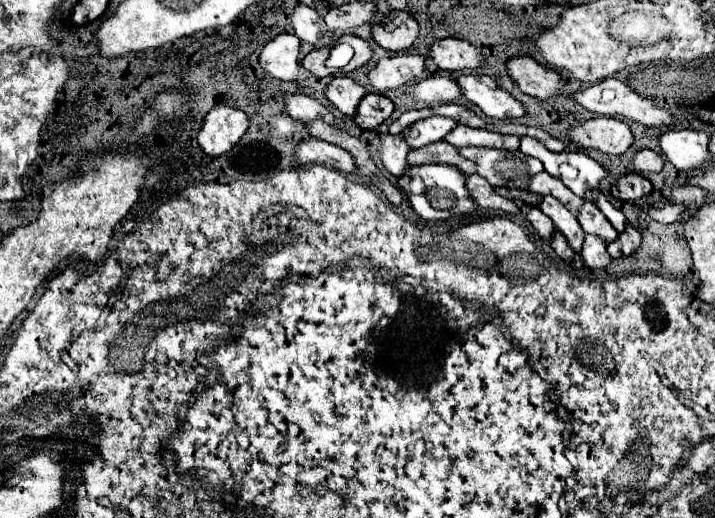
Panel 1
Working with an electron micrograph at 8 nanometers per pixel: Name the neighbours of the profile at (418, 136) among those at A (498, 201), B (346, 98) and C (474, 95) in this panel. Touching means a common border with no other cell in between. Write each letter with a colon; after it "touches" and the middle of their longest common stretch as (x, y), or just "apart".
A: apart
B: apart
C: apart

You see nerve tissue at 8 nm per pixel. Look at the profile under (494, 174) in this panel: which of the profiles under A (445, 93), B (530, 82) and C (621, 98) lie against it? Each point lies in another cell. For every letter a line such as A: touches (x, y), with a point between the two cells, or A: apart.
A: apart
B: apart
C: apart

